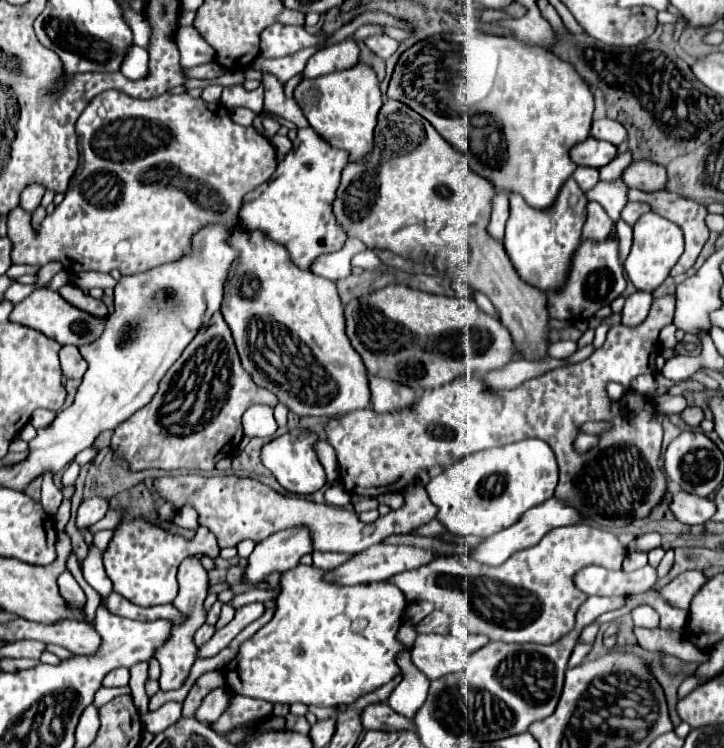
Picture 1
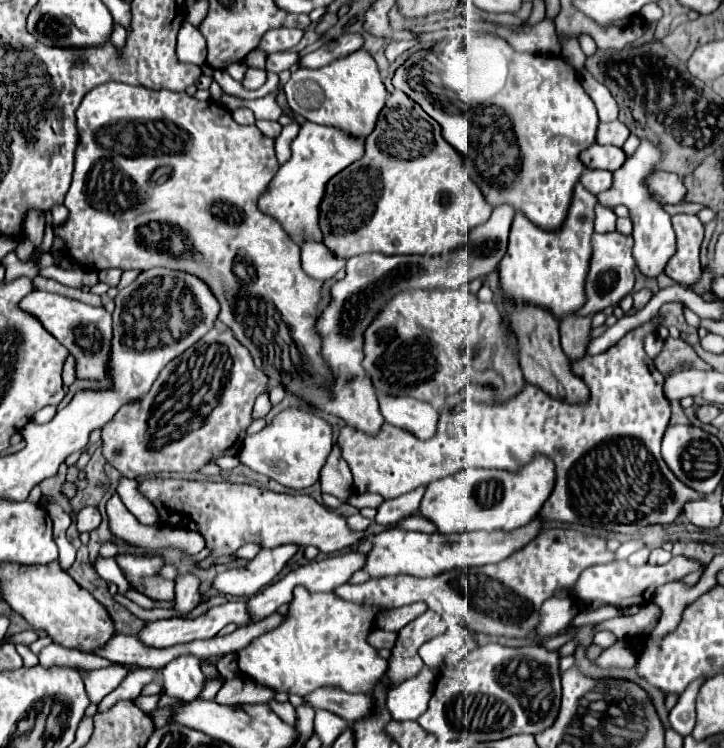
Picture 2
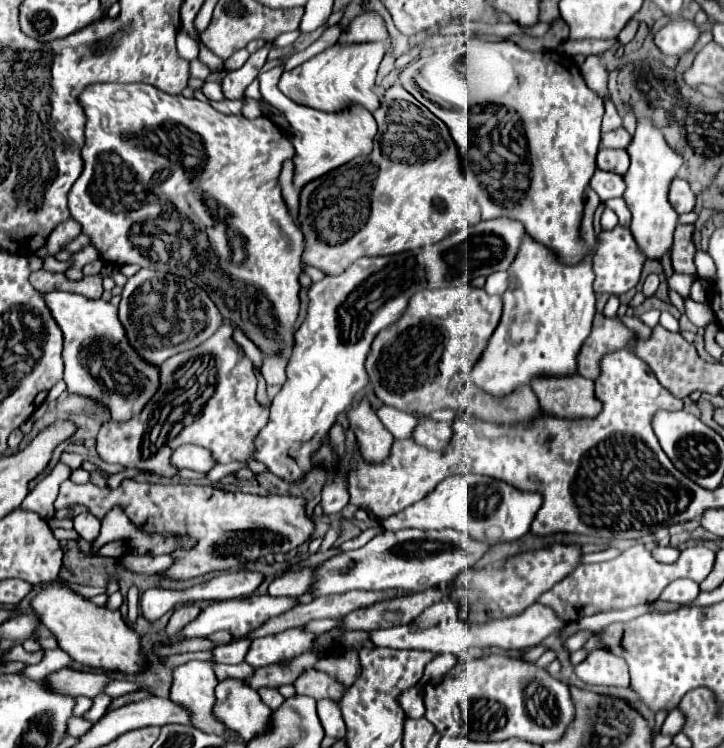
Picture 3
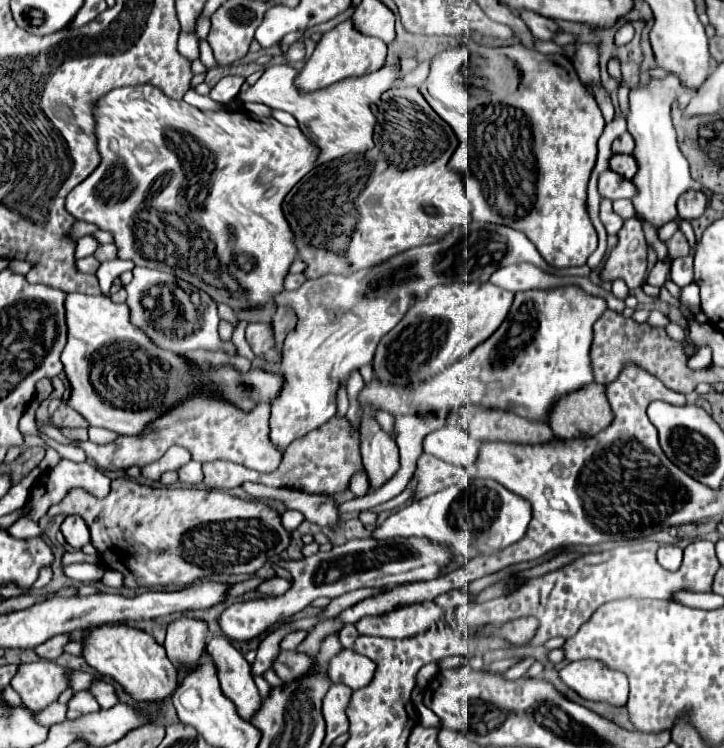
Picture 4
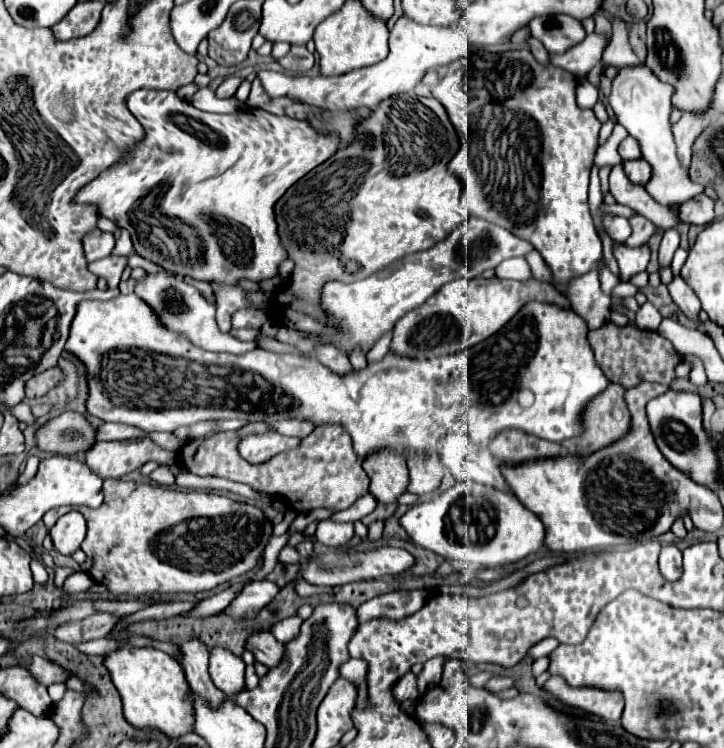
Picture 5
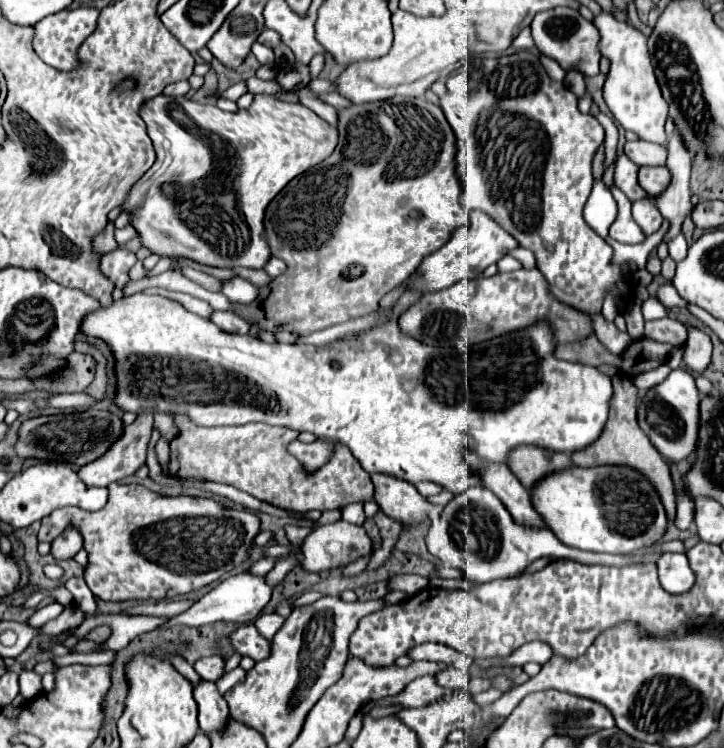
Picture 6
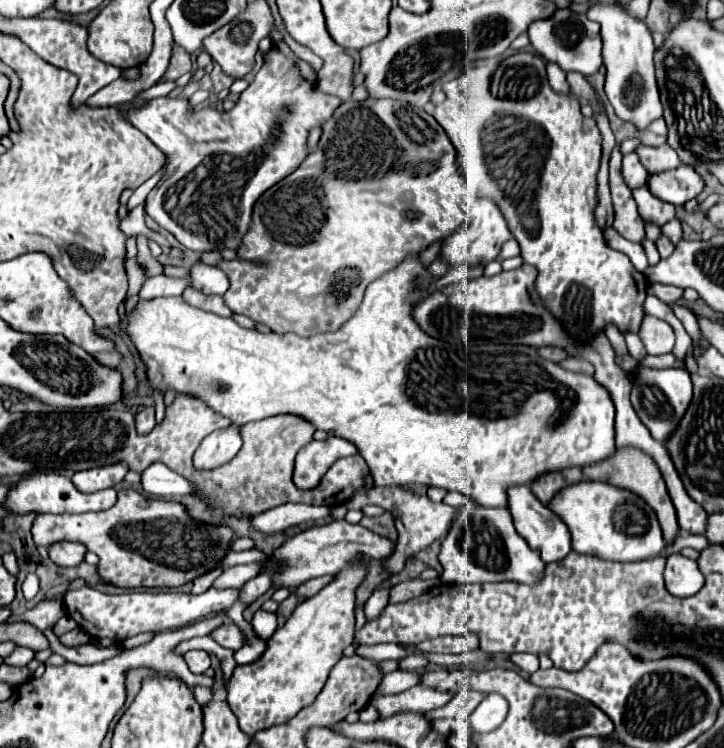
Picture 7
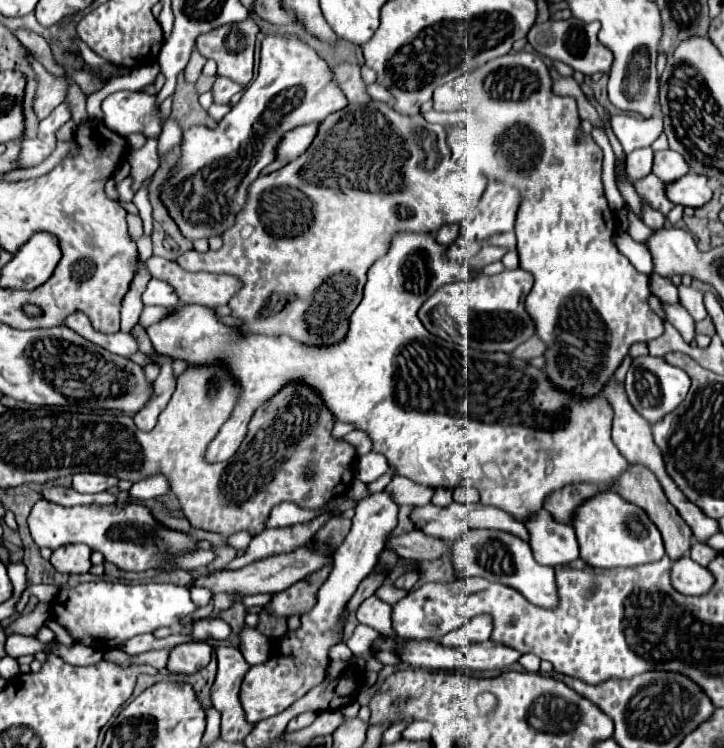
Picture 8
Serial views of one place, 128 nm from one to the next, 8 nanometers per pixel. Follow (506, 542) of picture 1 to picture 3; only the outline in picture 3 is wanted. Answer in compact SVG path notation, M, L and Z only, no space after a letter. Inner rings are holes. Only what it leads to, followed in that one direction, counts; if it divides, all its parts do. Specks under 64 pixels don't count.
M396 530L384 532L370 540L360 550L350 550L322 562L316 570L314 596L342 594L348 590L426 590L438 584L452 582L458 572L474 566L490 544L478 542L456 530Z

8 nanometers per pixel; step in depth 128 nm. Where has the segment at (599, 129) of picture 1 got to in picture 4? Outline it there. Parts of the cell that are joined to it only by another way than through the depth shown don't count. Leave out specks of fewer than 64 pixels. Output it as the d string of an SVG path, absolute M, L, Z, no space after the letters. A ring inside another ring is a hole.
M624 132L612 144L612 152L616 152L616 154L632 154L632 150L634 150L634 140L632 140L630 132Z

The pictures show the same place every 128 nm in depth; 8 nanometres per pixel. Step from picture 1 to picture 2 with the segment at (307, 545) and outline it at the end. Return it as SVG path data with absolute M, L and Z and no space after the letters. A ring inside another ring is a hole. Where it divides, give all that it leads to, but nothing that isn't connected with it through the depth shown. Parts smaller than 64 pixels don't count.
M276 546L276 548L262 548L256 558L246 562L246 566L238 566L232 570L222 572L214 580L214 588L220 594L232 596L254 596L264 590L278 572L290 562L290 558L300 550L300 546Z

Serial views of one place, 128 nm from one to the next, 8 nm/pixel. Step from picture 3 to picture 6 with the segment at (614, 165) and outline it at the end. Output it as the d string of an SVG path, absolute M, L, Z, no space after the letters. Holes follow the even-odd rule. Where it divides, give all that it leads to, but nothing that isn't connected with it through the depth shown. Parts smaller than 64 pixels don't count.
M640 166L638 168L638 184L650 194L658 196L670 182L670 172L666 166Z

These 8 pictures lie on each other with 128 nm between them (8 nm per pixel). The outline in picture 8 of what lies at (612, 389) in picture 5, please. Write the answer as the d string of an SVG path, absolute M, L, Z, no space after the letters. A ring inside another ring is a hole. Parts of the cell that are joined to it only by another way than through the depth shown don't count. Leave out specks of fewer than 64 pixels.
M630 464L626 474L622 474L622 478L618 480L618 486L614 486L614 490L628 502L640 506L646 510L646 514L650 516L650 520L656 524L656 528L660 530L662 538L664 538L664 546L666 546L666 554L670 556L670 560L674 558L682 558L684 554L690 552L690 540L692 540L692 530L686 526L686 522L680 518L680 514L676 512L676 508L668 502L660 482L654 478L654 474L650 474L650 470L646 470L646 466L634 466Z

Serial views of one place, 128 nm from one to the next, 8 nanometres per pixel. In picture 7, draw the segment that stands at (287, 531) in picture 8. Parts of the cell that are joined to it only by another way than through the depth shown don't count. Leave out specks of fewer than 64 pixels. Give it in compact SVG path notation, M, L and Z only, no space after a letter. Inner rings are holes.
M218 567L202 576L198 576L198 578L192 581L191 593L196 595L204 593L212 586L213 582L220 574L222 574L222 568Z

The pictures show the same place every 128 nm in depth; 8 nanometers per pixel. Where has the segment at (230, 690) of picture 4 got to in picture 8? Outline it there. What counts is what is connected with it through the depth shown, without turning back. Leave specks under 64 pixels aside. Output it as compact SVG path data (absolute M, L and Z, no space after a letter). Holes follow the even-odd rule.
M186 642L172 648L168 670L176 674L194 674L206 668L212 656L212 646L208 642Z

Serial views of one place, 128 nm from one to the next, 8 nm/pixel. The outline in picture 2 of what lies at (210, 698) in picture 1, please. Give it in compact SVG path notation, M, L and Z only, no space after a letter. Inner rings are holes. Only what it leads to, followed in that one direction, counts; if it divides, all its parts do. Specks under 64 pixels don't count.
M238 676L224 682L224 686L214 696L214 702L220 702L226 706L244 706L244 704L256 704L256 702L268 704L272 698L274 698L272 690L258 686L258 682L254 682L252 678Z

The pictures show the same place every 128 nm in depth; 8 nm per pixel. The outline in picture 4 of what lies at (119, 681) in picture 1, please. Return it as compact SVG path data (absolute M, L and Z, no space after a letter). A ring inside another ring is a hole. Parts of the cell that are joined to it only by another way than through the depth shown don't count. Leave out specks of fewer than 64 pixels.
M40 660L22 664L10 684L22 696L22 702L26 702L28 708L42 710L56 702L66 688L70 688L70 672L70 668Z

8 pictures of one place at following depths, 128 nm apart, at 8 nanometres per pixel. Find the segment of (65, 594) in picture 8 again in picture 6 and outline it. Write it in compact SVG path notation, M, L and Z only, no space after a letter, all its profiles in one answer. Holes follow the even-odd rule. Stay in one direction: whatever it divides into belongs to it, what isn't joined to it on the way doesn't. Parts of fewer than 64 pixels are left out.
M236 574L236 576L230 576L224 582L216 584L208 594L204 594L198 602L194 602L186 612L170 618L170 622L164 628L178 626L178 624L204 626L204 624L214 624L216 620L248 624L260 616L262 608L270 602L270 596L272 596L272 586L266 584L266 578L252 576L252 574ZM70 578L64 582L66 588L74 594L74 604L84 612L84 614L96 614L96 600L84 578Z

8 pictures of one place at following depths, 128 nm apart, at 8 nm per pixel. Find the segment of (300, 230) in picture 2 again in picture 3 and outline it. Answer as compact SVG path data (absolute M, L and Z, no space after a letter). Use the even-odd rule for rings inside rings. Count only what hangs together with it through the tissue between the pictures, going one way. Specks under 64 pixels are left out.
M282 66L272 68L268 72L260 74L260 92L264 96L264 100L274 106L276 110L284 112L288 122L290 122L290 142L294 146L294 176L292 182L296 186L296 190L300 192L302 186L306 186L306 182L312 182L314 178L320 178L322 174L328 174L330 170L350 162L356 156L362 154L370 154L372 152L372 140L378 131L378 125L373 115L365 108L354 106L354 110L346 110L346 112L336 112L336 114L326 114L314 108L304 108L298 106L296 102L292 102L290 98L286 98L280 90L278 90L278 80L282 76Z

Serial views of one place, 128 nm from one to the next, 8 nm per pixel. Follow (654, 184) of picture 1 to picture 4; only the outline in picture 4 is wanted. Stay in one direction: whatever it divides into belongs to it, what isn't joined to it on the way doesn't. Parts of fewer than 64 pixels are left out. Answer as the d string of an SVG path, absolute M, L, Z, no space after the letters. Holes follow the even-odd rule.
M686 190L682 198L678 198L678 216L682 220L692 220L698 218L706 208L706 196L696 190Z

